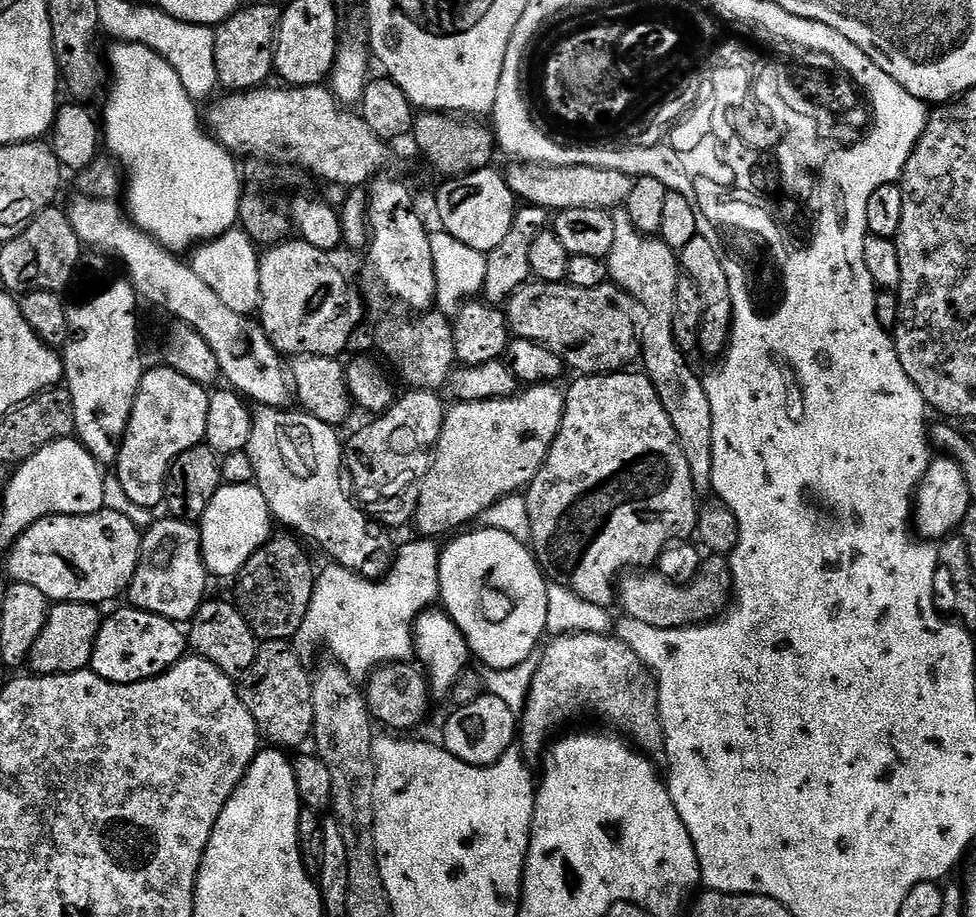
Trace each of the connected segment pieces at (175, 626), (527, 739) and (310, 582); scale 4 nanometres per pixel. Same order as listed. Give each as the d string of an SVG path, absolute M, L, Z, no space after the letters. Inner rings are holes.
M125 606L113 616L103 617L98 638L94 642L91 671L106 678L112 684L137 684L162 675L183 660L190 648L190 640L179 623L167 620L141 608Z
M574 632L557 635L547 644L544 657L539 657L537 672L519 717L520 744L525 757L539 757L553 735L551 732L579 712L597 712L606 723L621 728L616 730L645 753L659 753L663 749L664 731L660 725L656 681L651 671L641 666L636 653L629 652L612 634Z
M275 535L259 548L235 581L237 608L260 642L293 639L305 620L315 588L316 570L302 548L303 543L293 535L284 535L288 536Z

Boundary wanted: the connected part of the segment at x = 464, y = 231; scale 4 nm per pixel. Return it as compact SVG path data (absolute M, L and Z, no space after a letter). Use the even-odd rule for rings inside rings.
M493 167L480 168L476 172L469 172L462 177L455 177L445 181L436 196L436 210L441 224L445 230L460 244L469 251L488 253L506 238L507 231L513 225L513 218L516 217L518 207L517 197L509 188L509 184L502 172L494 170Z

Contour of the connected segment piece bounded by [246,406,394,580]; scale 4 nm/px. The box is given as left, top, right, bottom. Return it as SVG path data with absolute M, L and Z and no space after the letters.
M263 406L253 411L246 451L253 463L254 483L265 495L273 517L288 527L285 529L291 530L305 541L313 540L318 547L325 548L332 555L331 559L343 568L358 572L368 580L380 580L392 566L394 544L392 548L388 541L389 533L383 527L374 526L369 515L358 507L357 501L347 491L344 493L344 488L340 485L340 472L345 467L345 449L342 447L342 439L336 433L339 431L333 425L314 418L309 412L290 411Z

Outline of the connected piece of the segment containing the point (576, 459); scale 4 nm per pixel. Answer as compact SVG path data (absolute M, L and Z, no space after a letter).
M621 370L609 372L602 376L581 375L580 380L573 382L564 392L564 413L558 434L548 451L546 462L538 470L526 489L529 506L530 526L532 537L530 547L536 557L536 563L544 569L545 577L553 584L560 584L568 588L574 595L580 596L588 603L596 603L600 607L608 608L614 600L614 585L618 577L625 570L640 570L645 566L652 566L659 561L662 550L669 544L688 538L697 531L698 493L691 478L691 468L687 465L686 457L679 445L677 434L662 402L655 392L648 375L639 371Z

